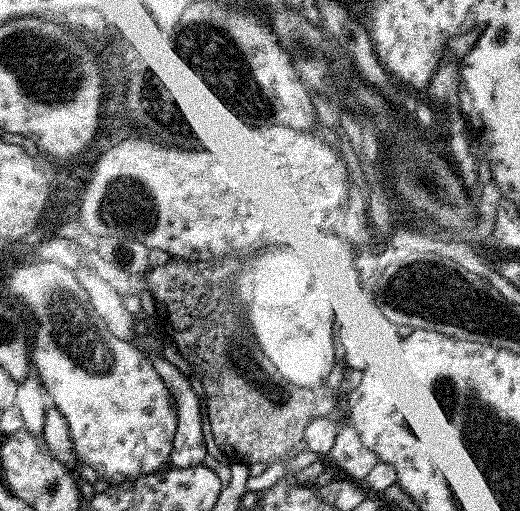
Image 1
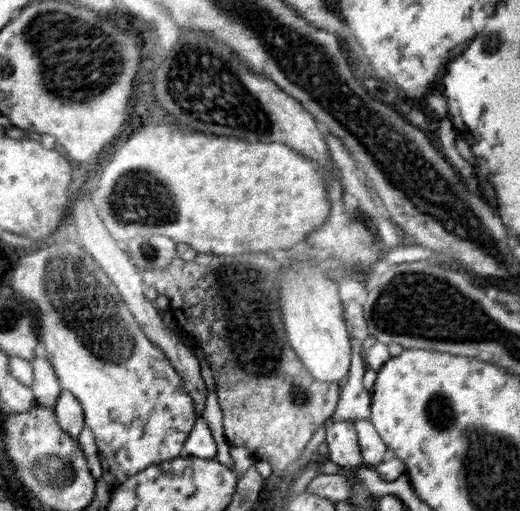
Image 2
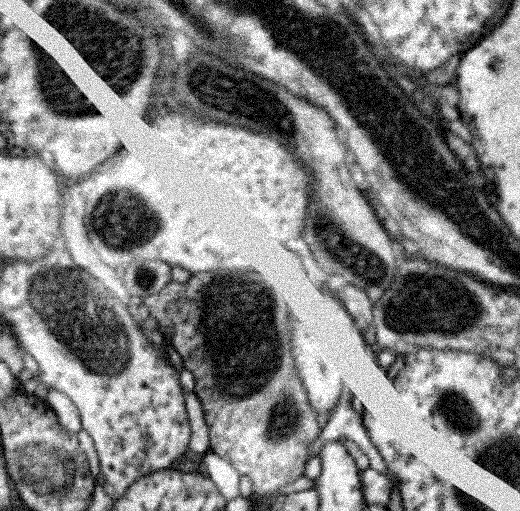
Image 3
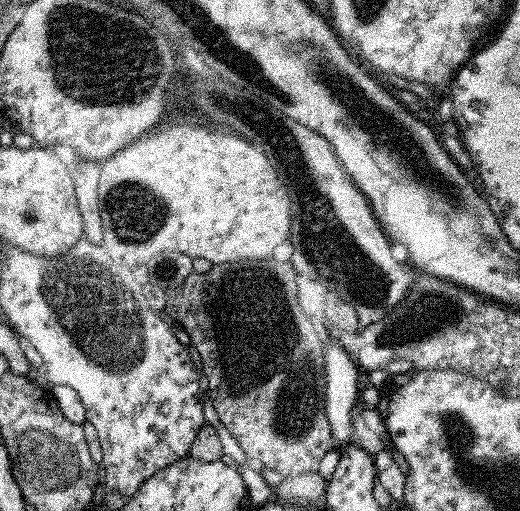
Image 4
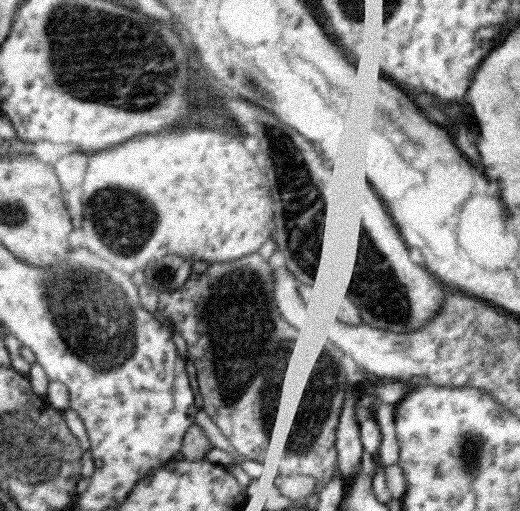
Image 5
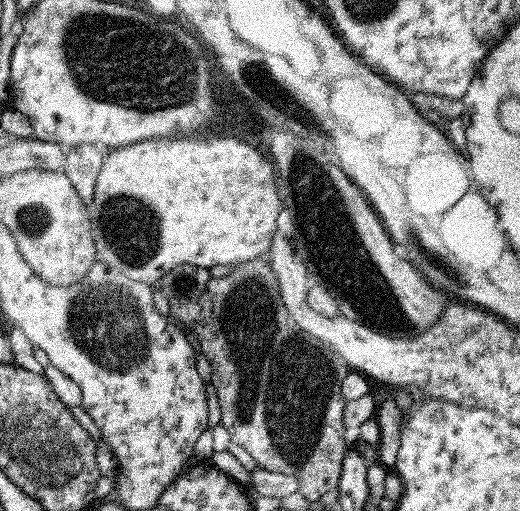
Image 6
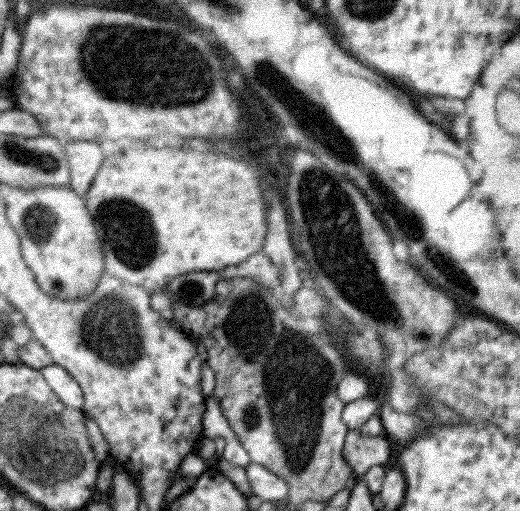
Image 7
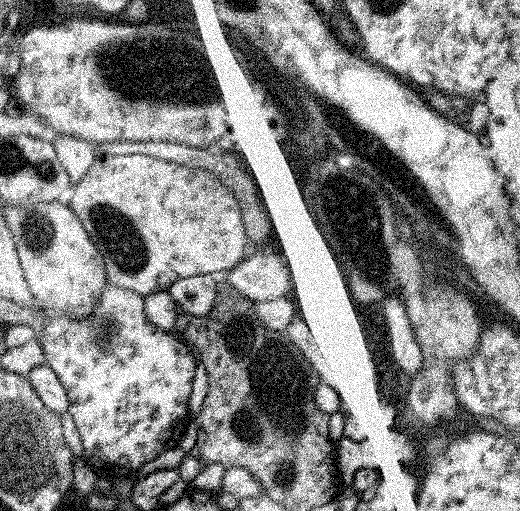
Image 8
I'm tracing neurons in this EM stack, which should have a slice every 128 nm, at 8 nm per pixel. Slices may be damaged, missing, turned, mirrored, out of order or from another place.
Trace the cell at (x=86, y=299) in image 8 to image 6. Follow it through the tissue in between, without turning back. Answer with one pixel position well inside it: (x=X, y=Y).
(x=49, y=222)

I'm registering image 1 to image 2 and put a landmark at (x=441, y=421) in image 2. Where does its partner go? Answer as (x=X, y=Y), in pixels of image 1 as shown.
(x=453, y=413)

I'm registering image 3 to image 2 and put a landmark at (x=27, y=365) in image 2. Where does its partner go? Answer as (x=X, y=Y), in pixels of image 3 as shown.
(x=22, y=371)

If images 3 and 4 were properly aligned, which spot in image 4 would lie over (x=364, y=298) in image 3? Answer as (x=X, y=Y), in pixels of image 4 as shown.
(x=356, y=307)

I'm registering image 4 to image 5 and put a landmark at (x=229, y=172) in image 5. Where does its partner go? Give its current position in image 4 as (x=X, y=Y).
(x=234, y=173)

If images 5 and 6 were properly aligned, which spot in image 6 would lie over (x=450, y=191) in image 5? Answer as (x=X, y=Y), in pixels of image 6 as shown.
(x=437, y=188)

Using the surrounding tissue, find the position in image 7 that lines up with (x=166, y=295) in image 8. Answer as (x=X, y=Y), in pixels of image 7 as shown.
(x=169, y=294)

